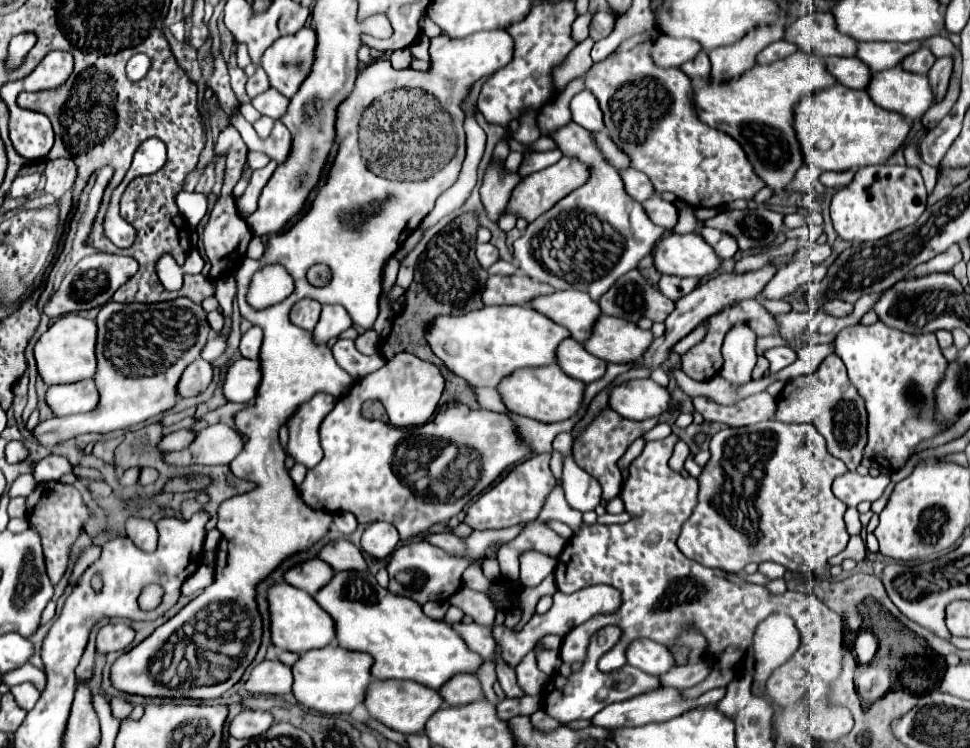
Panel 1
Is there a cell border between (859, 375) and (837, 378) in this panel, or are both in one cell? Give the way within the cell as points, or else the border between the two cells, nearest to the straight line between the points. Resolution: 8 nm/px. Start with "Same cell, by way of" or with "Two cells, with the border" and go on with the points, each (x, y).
Two cells, with the border (833, 354), (838, 356), (844, 363), (844, 366), (846, 366), (848, 378), (862, 397), (866, 409), (867, 444), (866, 448), (864, 448), (864, 455)

